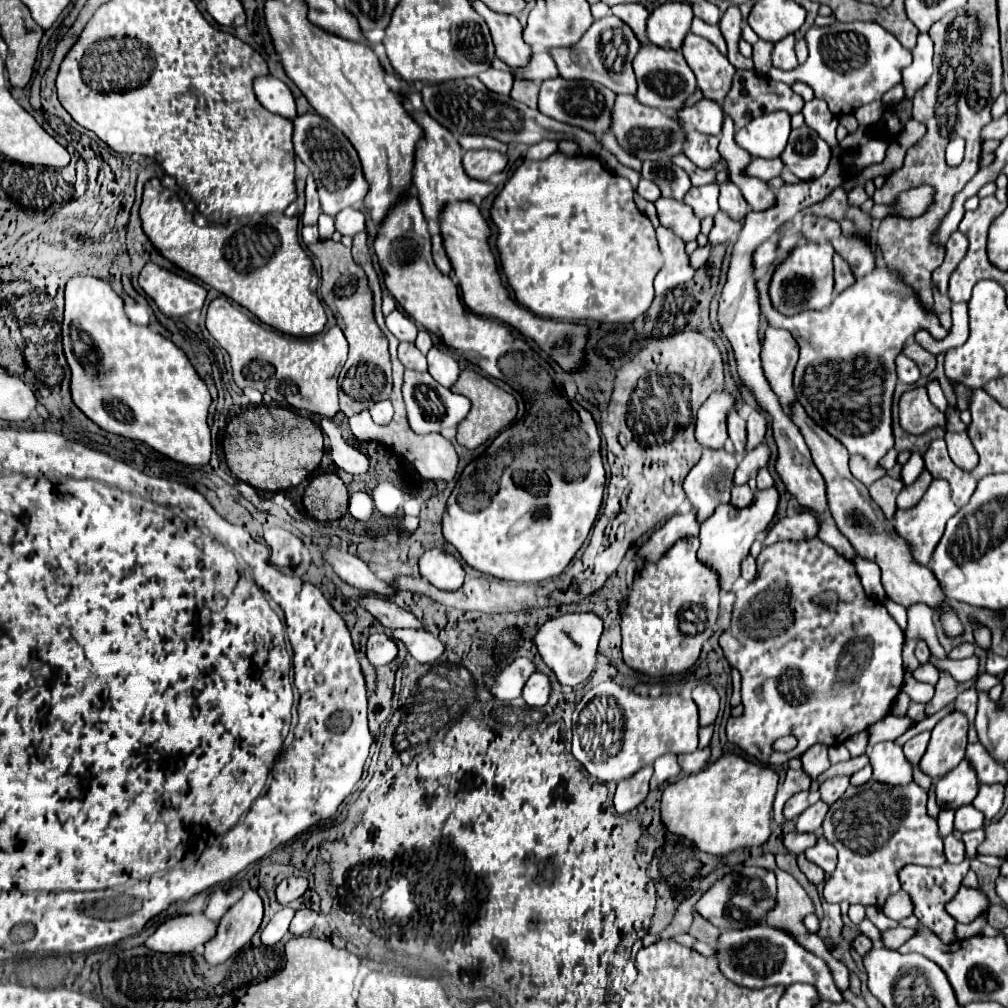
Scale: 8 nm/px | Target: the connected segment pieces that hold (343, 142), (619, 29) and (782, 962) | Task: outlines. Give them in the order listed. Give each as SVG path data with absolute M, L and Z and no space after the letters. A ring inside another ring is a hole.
M306 113L298 115L294 121L294 151L302 159L302 163L310 169L320 195L322 211L328 215L336 215L340 209L352 207L362 201L368 193L368 181L362 173L362 165L352 143L340 133L326 117Z
M608 15L600 21L594 21L592 27L584 33L584 37L572 45L572 47L560 47L560 49L550 49L550 55L554 57L558 71L562 77L568 79L588 79L588 81L596 81L606 85L608 89L612 89L614 93L636 93L636 77L632 71L632 59L636 57L640 49L640 41L636 39L634 31L620 21L614 15ZM608 29L608 43L616 43L614 51L604 51L600 41L602 41L602 33Z
M756 925L742 931L724 931L718 939L716 957L720 961L720 971L736 985L760 989L768 985L788 987L792 983L810 983L816 987L820 1001L843 1001L842 993L836 987L826 963L802 949L790 935L768 925Z

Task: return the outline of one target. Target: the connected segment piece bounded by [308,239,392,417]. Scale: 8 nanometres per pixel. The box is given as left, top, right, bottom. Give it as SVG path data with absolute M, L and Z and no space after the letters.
M330 239L318 241L310 245L308 249L318 257L322 265L322 287L320 287L322 299L336 315L336 321L350 343L348 361L342 367L340 377L338 377L340 409L344 415L350 417L376 401L390 399L392 369L390 369L390 355L388 355L388 339L384 337L384 333L380 331L374 319L372 291L368 287L368 277L364 269L354 263L350 249Z

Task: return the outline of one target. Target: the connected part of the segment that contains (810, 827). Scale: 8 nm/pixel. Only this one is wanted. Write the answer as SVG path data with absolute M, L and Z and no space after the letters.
M822 801L810 805L798 819L796 819L796 831L800 833L814 833L820 829L824 815L828 811L828 805L824 805Z

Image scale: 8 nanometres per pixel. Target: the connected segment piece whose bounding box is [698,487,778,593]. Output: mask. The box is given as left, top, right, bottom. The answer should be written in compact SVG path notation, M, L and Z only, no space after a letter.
M774 487L756 491L754 501L748 507L738 509L734 505L720 505L708 517L708 521L704 521L704 525L700 527L698 559L718 575L722 593L732 591L732 583L740 575L740 561L748 555L750 545L754 543L758 531L764 531L768 527L768 523L772 521L774 513L776 513L776 505L778 505L778 491Z

